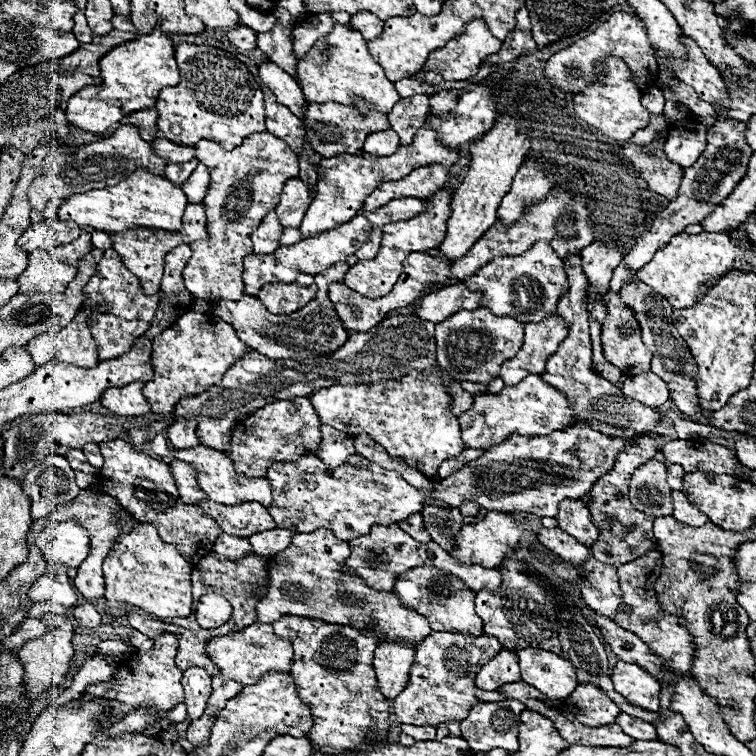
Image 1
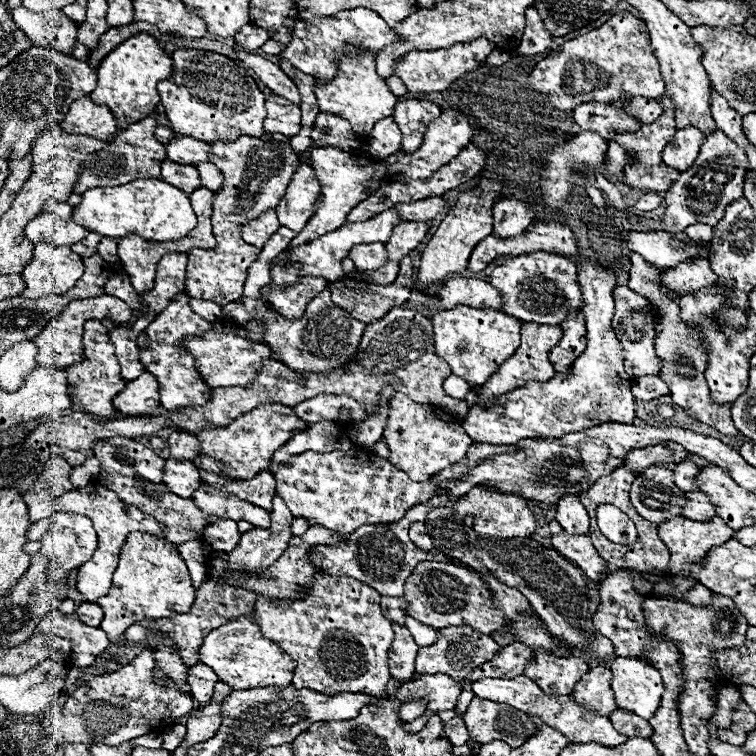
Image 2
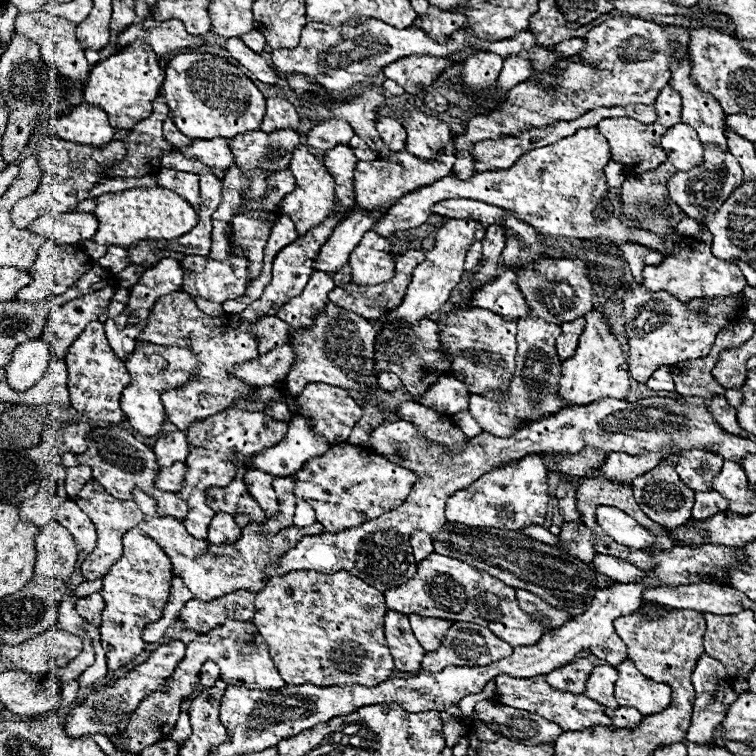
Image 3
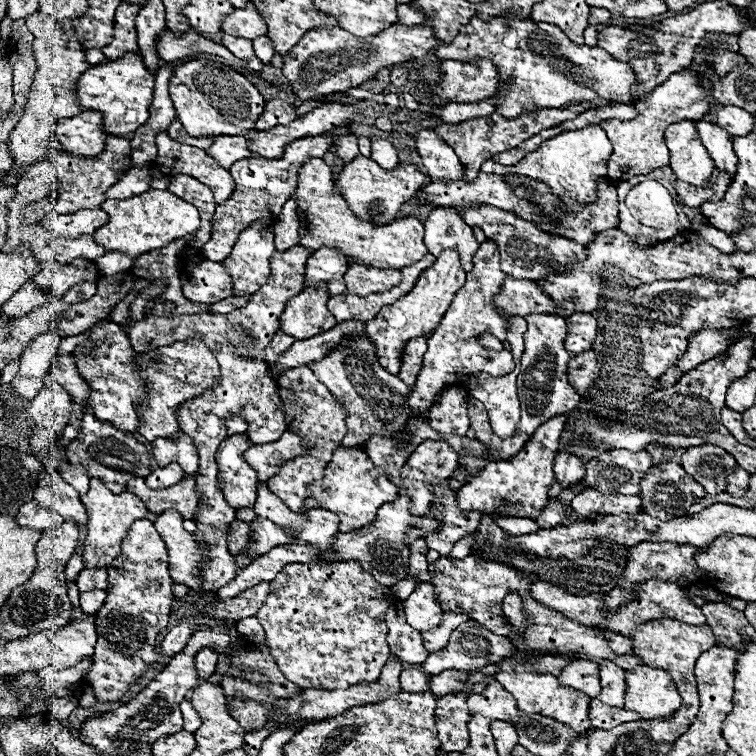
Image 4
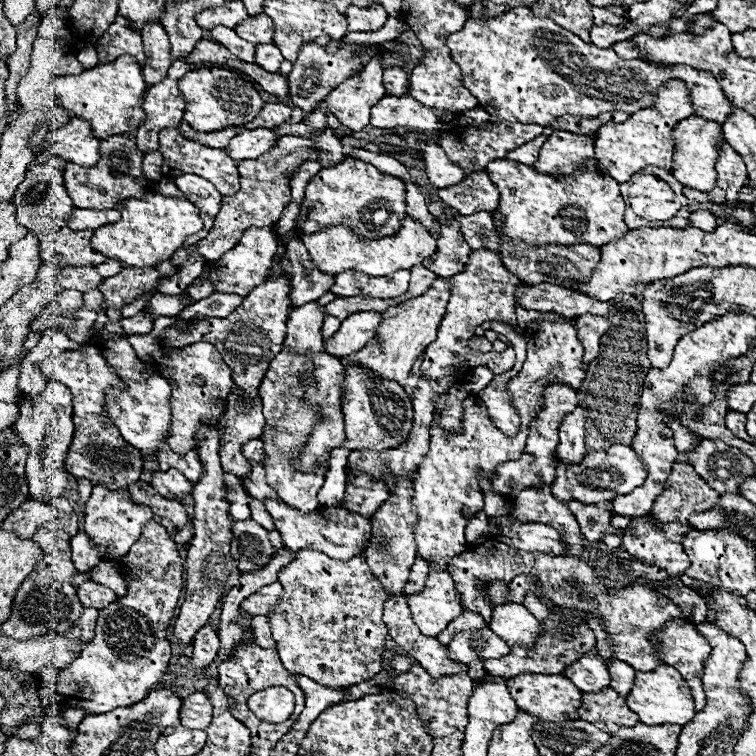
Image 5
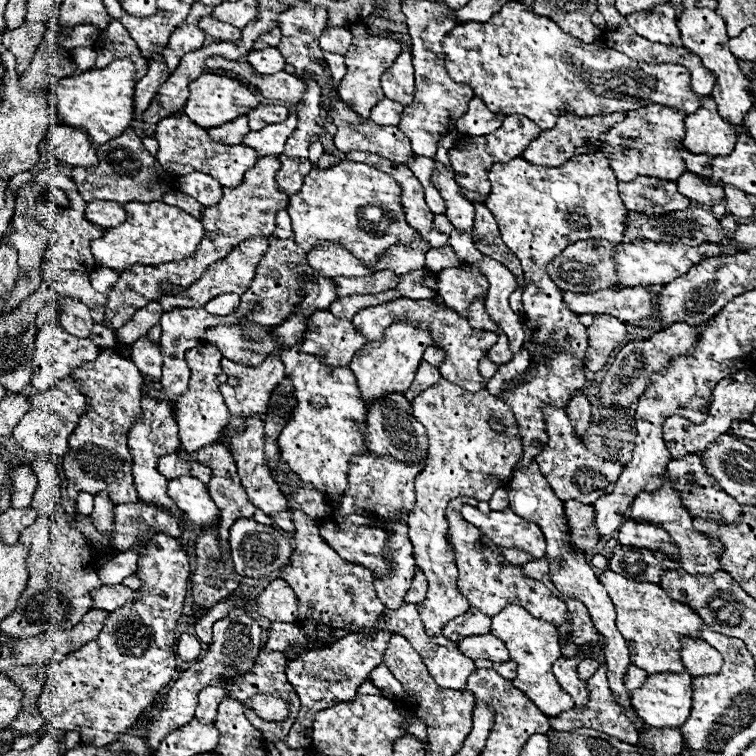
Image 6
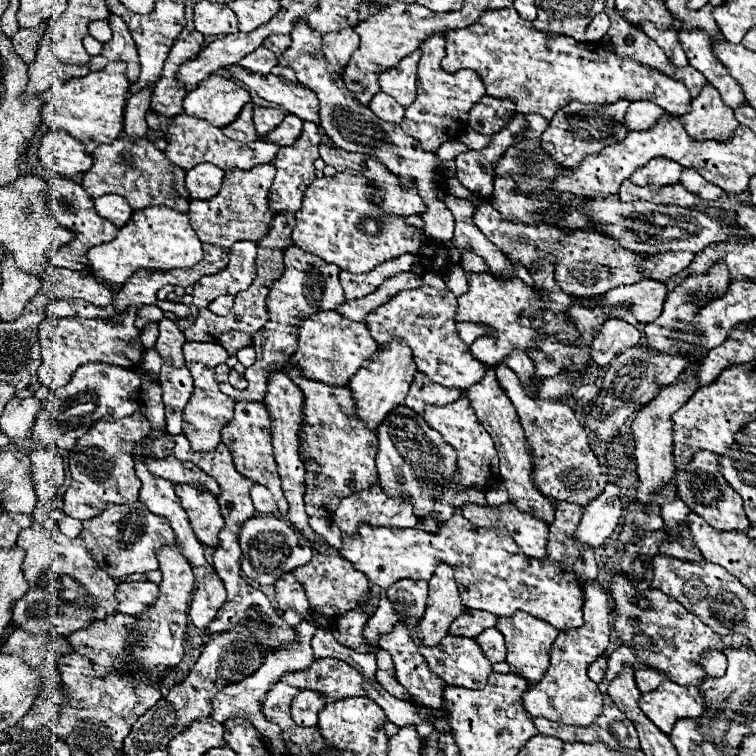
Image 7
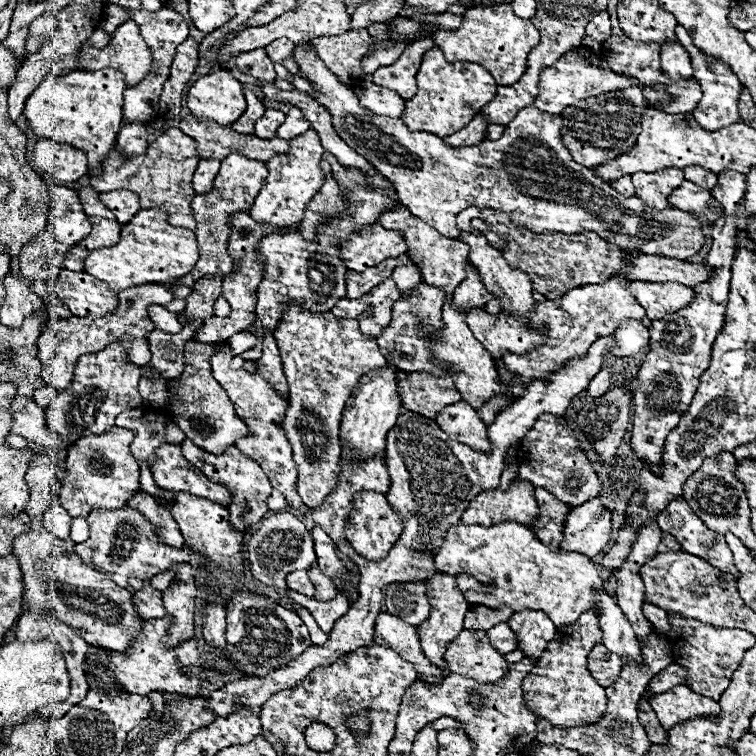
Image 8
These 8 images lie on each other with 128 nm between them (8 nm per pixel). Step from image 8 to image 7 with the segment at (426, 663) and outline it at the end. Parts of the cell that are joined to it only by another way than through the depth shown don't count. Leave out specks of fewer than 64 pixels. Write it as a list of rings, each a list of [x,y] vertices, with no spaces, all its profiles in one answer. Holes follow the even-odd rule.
[[[396,622],[392,632],[380,636],[378,646],[380,646],[382,650],[386,650],[386,652],[392,654],[392,660],[394,660],[394,666],[396,666],[396,678],[398,678],[398,682],[410,692],[410,696],[412,696],[418,704],[426,704],[426,706],[432,706],[432,708],[440,710],[442,704],[444,704],[444,700],[442,700],[444,680],[438,678],[438,676],[434,676],[434,672],[430,672],[430,668],[428,668],[428,664],[426,664],[426,658],[418,652],[418,646],[416,646],[414,640],[410,638],[408,626],[402,624],[402,622]]]

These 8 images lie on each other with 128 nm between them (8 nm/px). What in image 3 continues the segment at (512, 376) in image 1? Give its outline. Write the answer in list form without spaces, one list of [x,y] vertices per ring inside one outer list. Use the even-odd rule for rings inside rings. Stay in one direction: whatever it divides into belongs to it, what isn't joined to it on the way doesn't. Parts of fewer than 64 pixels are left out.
[[[524,316],[518,318],[518,354],[516,354],[516,370],[512,384],[508,388],[508,396],[500,394],[472,394],[468,412],[482,426],[484,432],[490,432],[500,438],[510,438],[516,434],[526,422],[542,420],[550,414],[566,408],[562,398],[558,396],[560,384],[560,366],[562,360],[556,354],[556,338],[560,336],[560,326],[544,322],[542,318]]]

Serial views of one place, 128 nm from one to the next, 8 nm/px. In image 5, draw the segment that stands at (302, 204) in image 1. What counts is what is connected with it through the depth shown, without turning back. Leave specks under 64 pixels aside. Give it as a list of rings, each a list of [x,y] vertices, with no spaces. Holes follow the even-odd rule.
[[[410,216],[404,218],[404,224],[396,236],[362,240],[348,226],[334,226],[314,234],[304,234],[302,242],[308,250],[310,260],[318,266],[318,270],[326,274],[340,274],[352,270],[352,272],[362,272],[366,276],[388,276],[390,272],[410,270],[436,252],[436,240],[430,236],[430,232],[426,232],[426,228],[420,222],[412,220]]]

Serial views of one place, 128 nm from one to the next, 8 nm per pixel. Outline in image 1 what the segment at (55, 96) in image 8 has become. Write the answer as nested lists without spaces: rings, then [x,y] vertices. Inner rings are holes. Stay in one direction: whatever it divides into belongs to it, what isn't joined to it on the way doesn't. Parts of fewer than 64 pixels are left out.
[[[155,28],[149,34],[138,36],[135,40],[128,41],[110,54],[102,56],[100,60],[100,92],[102,100],[118,100],[122,104],[124,114],[132,114],[138,110],[154,108],[158,100],[158,92],[166,86],[178,84],[178,66],[174,60],[174,46],[160,28]]]

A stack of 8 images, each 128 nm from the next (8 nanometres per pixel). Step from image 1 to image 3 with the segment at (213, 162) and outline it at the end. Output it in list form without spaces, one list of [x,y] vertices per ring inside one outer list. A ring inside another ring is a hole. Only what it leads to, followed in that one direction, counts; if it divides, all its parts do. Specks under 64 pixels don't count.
[[[262,130],[244,132],[244,134],[238,134],[230,140],[230,148],[232,148],[232,154],[234,154],[234,164],[240,166],[240,170],[246,176],[250,176],[250,180],[252,180],[252,186],[246,192],[248,198],[252,196],[254,200],[260,200],[266,194],[266,176],[270,176],[276,170],[288,168],[292,152],[298,144],[300,144],[300,132],[292,132],[292,130],[278,130],[278,132],[270,132],[270,134],[262,132]],[[234,250],[232,258],[224,262],[210,256],[186,256],[182,268],[184,280],[180,290],[218,304],[242,296],[248,284],[246,258],[234,254]]]

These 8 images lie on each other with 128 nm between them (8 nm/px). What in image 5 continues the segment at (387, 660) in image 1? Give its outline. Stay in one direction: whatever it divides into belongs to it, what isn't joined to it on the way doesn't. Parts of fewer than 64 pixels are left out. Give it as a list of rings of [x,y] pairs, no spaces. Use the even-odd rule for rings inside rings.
[[[392,596],[392,598],[386,600],[386,604],[384,604],[384,622],[388,626],[388,634],[398,644],[398,648],[404,650],[414,660],[418,660],[418,664],[422,668],[426,668],[426,672],[432,674],[434,678],[454,676],[454,674],[466,674],[468,672],[466,664],[458,664],[458,662],[454,662],[454,660],[448,658],[448,646],[438,644],[438,640],[434,640],[430,636],[422,636],[418,632],[414,620],[410,616],[410,608],[408,608],[408,602],[406,602],[406,596]]]

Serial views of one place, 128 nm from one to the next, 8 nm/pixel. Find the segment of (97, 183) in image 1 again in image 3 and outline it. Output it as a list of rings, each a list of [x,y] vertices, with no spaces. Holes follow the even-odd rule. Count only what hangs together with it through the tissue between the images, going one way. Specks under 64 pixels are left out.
[[[158,94],[154,100],[154,112],[150,118],[142,120],[132,128],[132,132],[124,138],[126,156],[114,168],[108,170],[110,178],[142,178],[154,176],[160,172],[160,156],[172,144],[166,144],[162,136],[162,122],[168,118],[170,108],[166,106],[164,96]]]

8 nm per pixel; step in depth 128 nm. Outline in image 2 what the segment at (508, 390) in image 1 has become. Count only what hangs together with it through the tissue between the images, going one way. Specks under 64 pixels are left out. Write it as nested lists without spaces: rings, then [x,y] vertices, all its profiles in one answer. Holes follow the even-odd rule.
[[[592,234],[592,256],[582,260],[578,268],[578,282],[584,292],[584,320],[586,320],[586,350],[570,366],[568,374],[556,374],[550,382],[528,382],[522,388],[502,396],[498,406],[474,404],[462,422],[464,430],[474,442],[488,444],[516,444],[522,438],[562,438],[568,432],[592,428],[600,422],[632,422],[634,396],[630,392],[630,378],[624,372],[624,352],[612,328],[614,298],[612,290],[618,284],[616,274],[630,270],[630,250],[622,238],[608,238]]]

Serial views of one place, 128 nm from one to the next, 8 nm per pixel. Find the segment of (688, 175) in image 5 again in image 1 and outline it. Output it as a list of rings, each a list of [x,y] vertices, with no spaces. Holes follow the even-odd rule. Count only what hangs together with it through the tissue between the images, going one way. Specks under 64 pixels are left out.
[[[686,124],[672,128],[664,144],[664,152],[668,160],[678,164],[680,168],[690,168],[704,150],[706,150],[704,124]]]

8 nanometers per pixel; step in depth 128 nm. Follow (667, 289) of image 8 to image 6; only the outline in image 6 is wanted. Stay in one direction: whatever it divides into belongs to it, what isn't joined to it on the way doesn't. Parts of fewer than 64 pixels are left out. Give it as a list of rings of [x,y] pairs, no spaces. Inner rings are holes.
[[[630,286],[620,290],[600,290],[594,294],[564,292],[564,302],[578,314],[610,314],[626,324],[648,320],[654,310],[654,294],[648,286]]]

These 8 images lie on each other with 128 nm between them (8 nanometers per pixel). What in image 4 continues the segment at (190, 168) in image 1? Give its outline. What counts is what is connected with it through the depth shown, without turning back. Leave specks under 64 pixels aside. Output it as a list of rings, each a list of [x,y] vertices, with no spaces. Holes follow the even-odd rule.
[[[186,174],[174,176],[168,190],[198,208],[200,218],[202,218],[202,228],[198,230],[198,236],[194,236],[194,240],[200,246],[206,244],[206,240],[210,238],[210,232],[212,232],[212,216],[214,216],[214,206],[216,206],[212,190],[206,184],[198,182],[192,176],[186,176]]]

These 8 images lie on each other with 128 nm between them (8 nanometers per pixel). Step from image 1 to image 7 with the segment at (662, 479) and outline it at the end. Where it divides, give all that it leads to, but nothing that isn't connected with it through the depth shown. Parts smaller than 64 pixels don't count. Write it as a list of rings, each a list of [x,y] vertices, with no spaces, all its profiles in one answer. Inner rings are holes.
[[[714,452],[694,454],[694,458],[686,466],[684,474],[678,476],[678,494],[686,504],[690,504],[690,510],[700,514],[712,528],[718,528],[718,530],[746,530],[746,528],[750,528],[750,522],[744,514],[742,498],[738,496],[738,492],[734,492],[730,488],[730,484],[726,484],[724,476],[718,468],[718,458],[720,456],[714,454]]]

